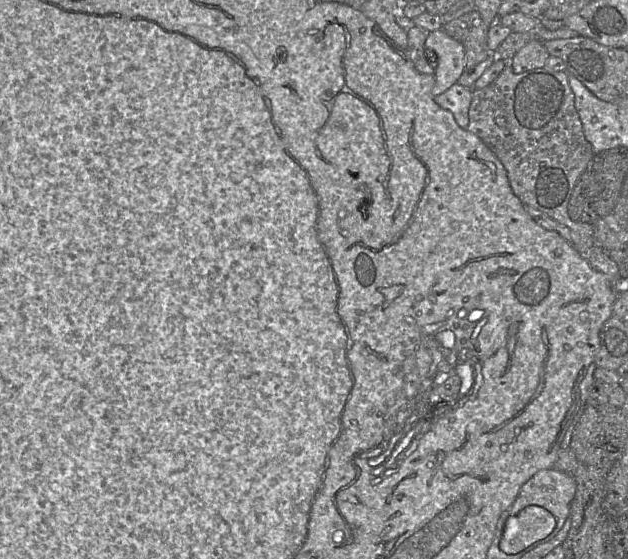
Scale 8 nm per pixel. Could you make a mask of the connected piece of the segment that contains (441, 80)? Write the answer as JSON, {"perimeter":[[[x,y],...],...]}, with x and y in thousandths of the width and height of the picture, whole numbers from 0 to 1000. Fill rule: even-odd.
{"perimeter":[[[704,52],[685,57],[677,73],[677,86],[689,89],[696,100],[693,150],[688,159],[688,170],[693,174],[723,152],[742,123],[740,86]]]}

